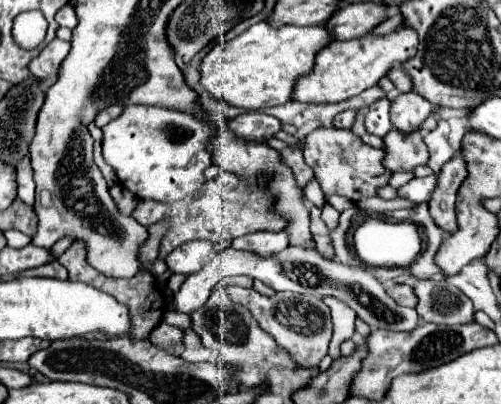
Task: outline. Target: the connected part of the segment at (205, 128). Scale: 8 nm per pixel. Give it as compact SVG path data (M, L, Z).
M132 105L124 107L122 115L110 121L104 129L104 159L110 163L118 175L118 181L124 189L134 193L138 199L152 199L160 203L170 203L192 195L204 183L204 169L212 165L212 153L208 151L208 143L216 137L216 123L198 119L192 113L164 109L164 107L142 107Z

